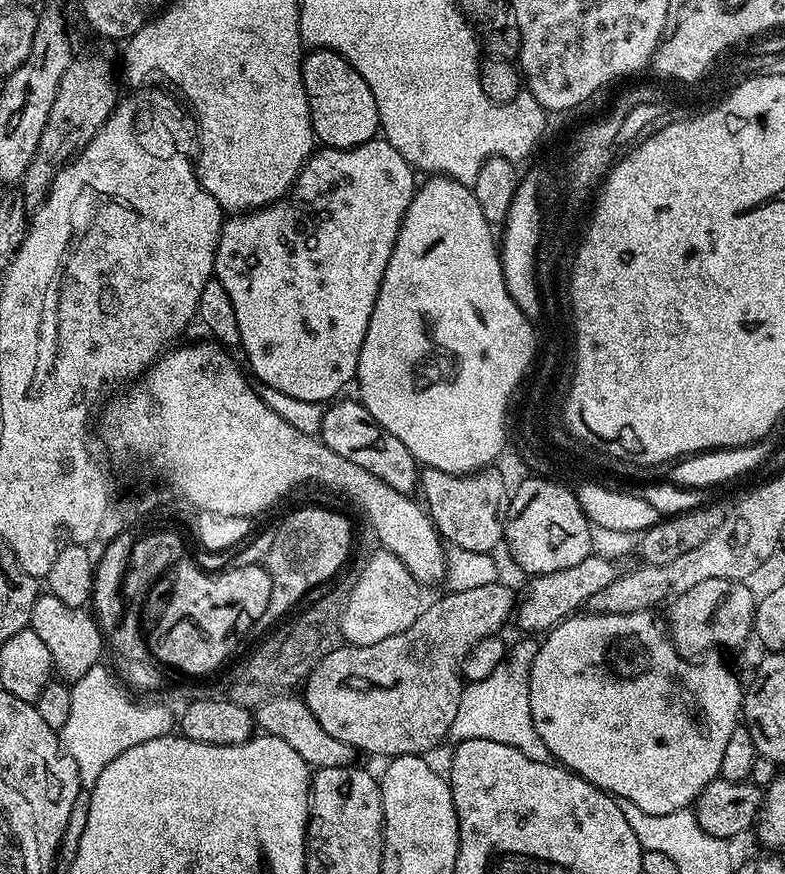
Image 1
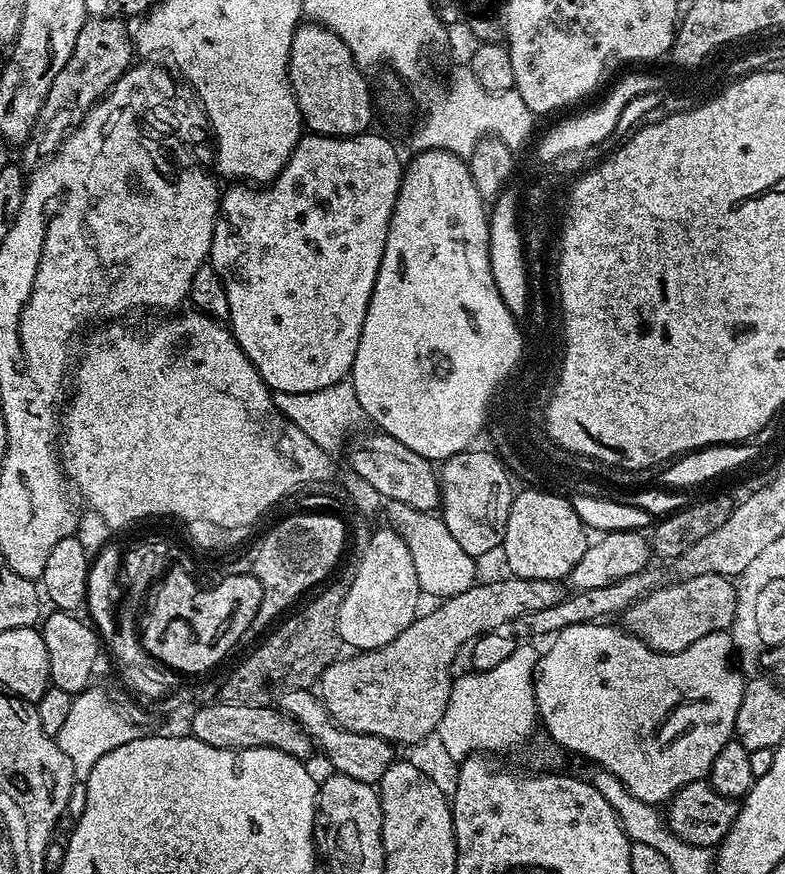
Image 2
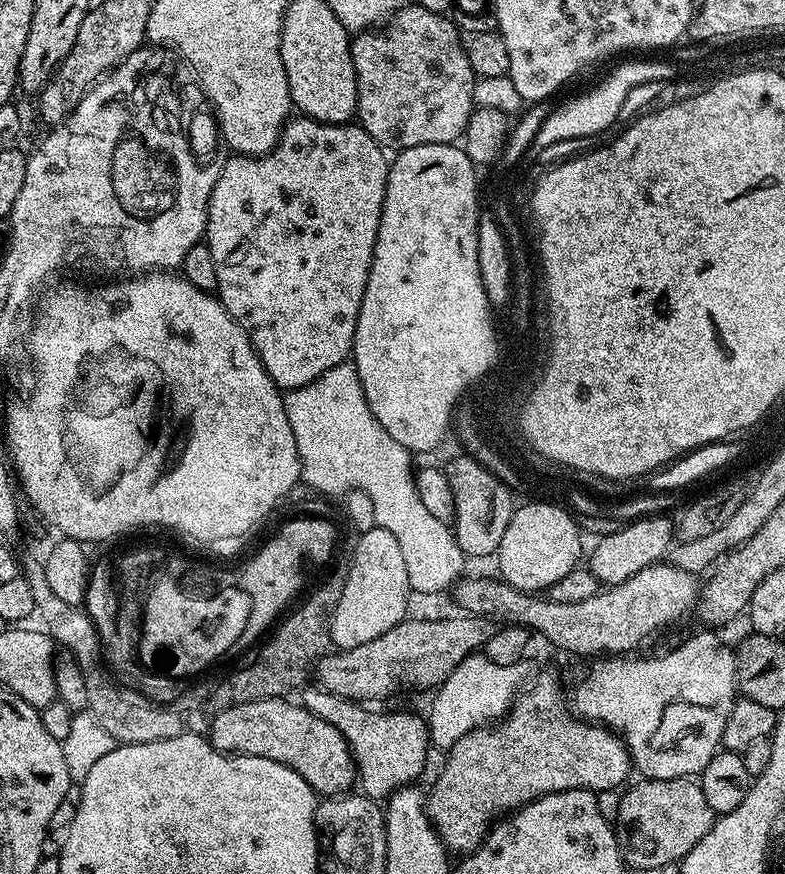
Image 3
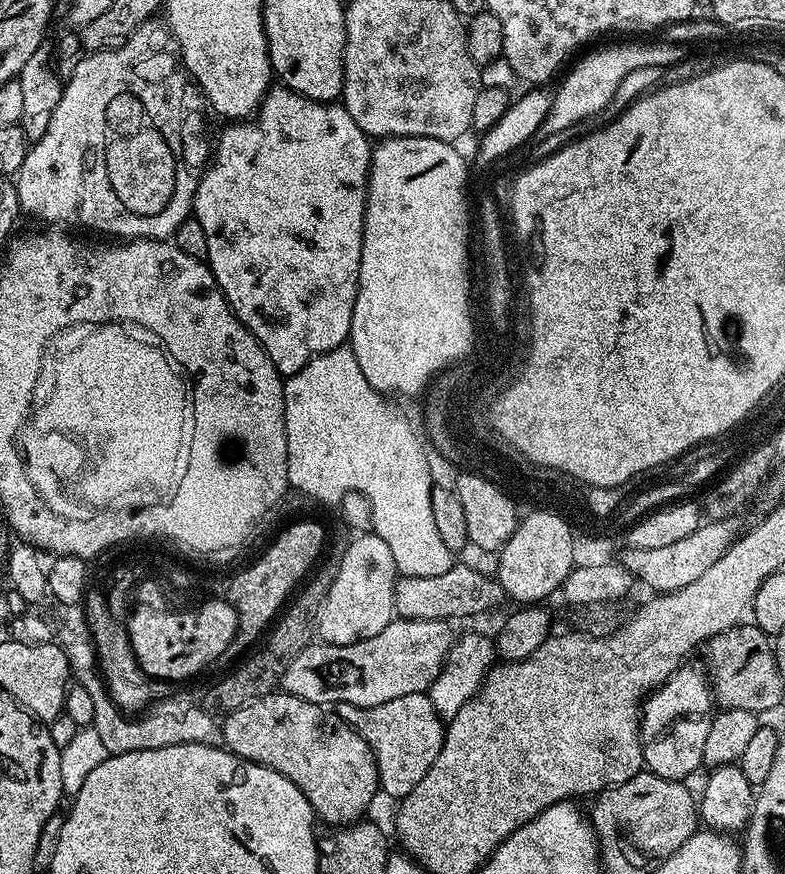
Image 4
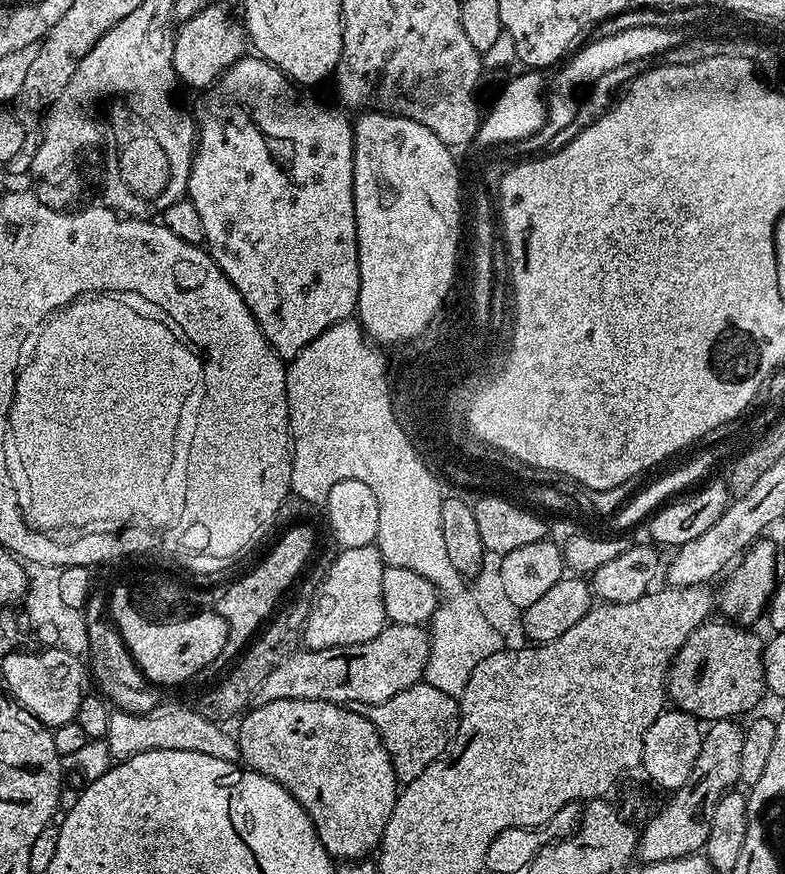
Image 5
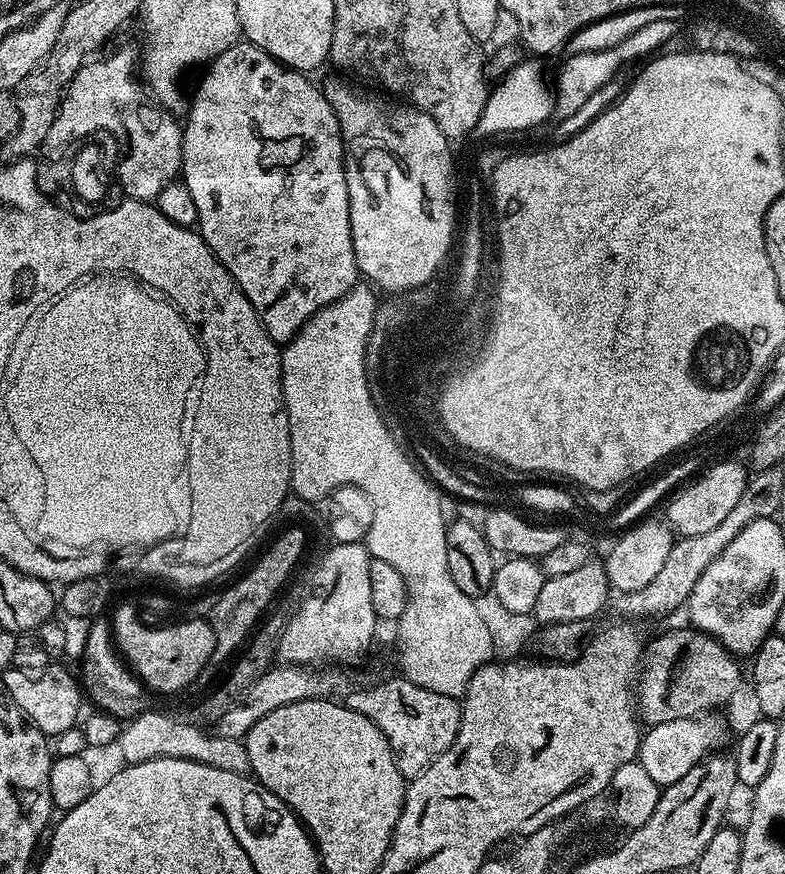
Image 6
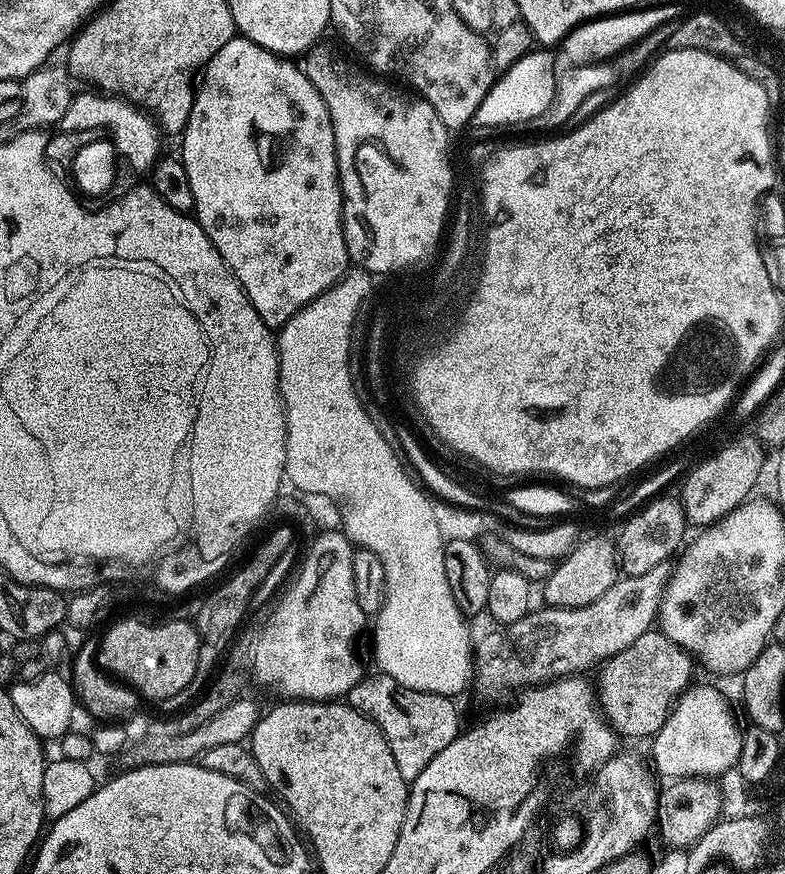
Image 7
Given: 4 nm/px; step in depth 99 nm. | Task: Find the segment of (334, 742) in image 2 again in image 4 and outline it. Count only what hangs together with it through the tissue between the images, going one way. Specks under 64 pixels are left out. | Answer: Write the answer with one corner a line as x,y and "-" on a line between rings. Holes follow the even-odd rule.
427,692
402,694
391,702
382,702
373,708
359,708
349,704
339,705
338,711
344,720
364,741
376,759
376,769
380,779
379,791
388,796
403,798
426,778
426,770
434,766
434,758
444,745
445,721
434,710
434,702

